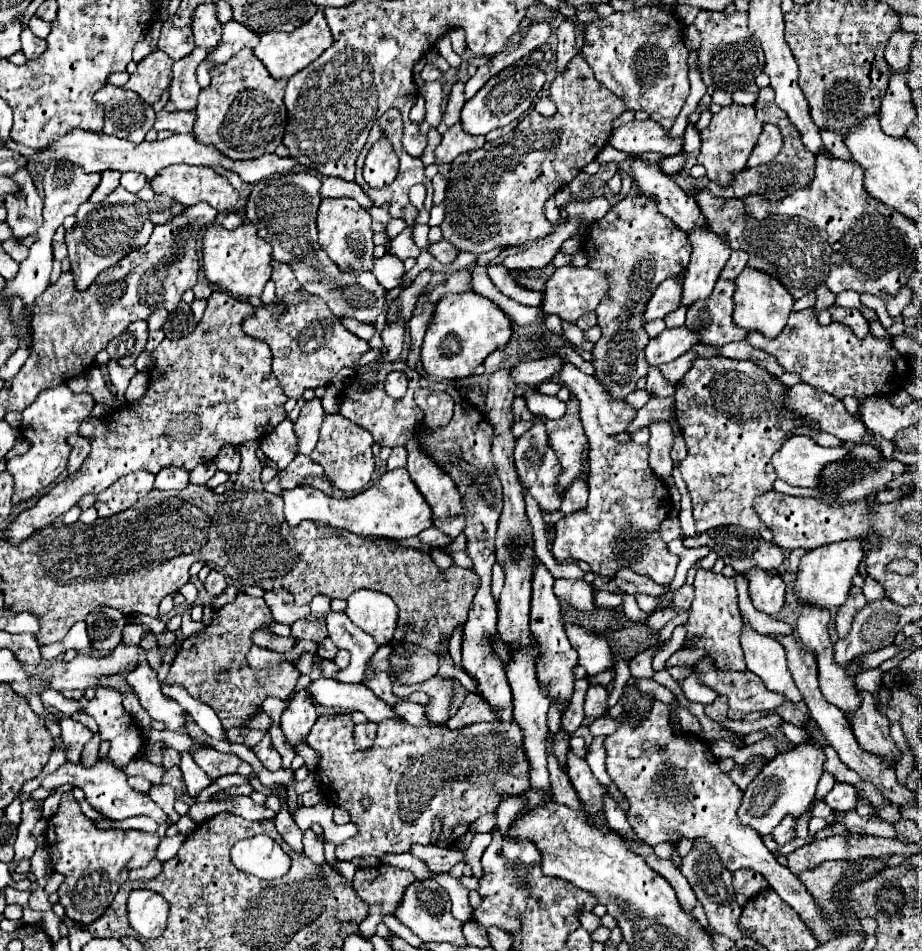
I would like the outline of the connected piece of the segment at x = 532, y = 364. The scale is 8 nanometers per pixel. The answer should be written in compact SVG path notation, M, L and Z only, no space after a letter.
M546 357L546 359L536 359L536 361L528 361L528 363L518 363L512 369L512 379L520 385L524 383L526 387L538 387L542 381L548 381L552 377L556 377L556 371L560 371L560 367L566 363L566 359L562 357Z

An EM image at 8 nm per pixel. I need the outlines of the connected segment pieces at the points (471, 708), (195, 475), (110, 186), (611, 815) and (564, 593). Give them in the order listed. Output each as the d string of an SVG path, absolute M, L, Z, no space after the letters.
M470 693L466 695L462 707L456 711L456 715L450 717L448 721L448 727L450 729L460 729L460 727L468 727L472 723L480 723L480 721L494 721L496 715L494 711L490 709L488 703L482 701L480 695L476 693Z
M206 465L206 473L204 473L204 467L196 467L194 471L192 471L192 483L198 483L198 485L204 485L204 481L208 481L214 473L216 473L216 467L210 467L210 465Z
M104 171L104 173L102 173L102 181L100 181L100 187L92 193L90 201L92 201L92 203L104 201L104 199L120 185L120 175L122 175L122 173L118 173L118 171Z
M606 795L606 819L608 819L608 827L610 829L618 831L620 835L624 835L630 841L638 841L634 831L632 831L632 827L630 827L630 823L628 823L628 819L626 819L626 813L608 795Z
M558 579L554 583L554 593L556 593L556 597L564 599L570 607L574 607L574 609L578 609L582 613L590 613L590 611L596 609L596 605L594 605L594 589L584 579L580 579L580 581Z

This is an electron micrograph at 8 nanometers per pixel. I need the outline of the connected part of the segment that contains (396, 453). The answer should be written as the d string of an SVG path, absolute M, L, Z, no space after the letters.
M396 447L392 449L392 455L388 457L388 469L398 469L398 467L406 467L406 449L404 447Z

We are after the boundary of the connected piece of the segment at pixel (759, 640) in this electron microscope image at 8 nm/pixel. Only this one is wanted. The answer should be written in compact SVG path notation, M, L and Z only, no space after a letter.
M744 623L740 641L748 671L758 675L768 691L784 695L790 703L802 701L786 665L786 651L774 637L756 633L748 623Z

